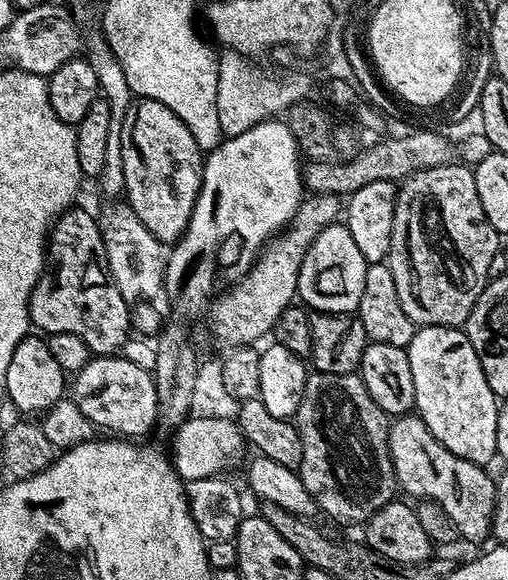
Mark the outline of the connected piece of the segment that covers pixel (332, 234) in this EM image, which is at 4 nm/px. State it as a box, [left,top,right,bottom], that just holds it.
[296,223,368,314]

